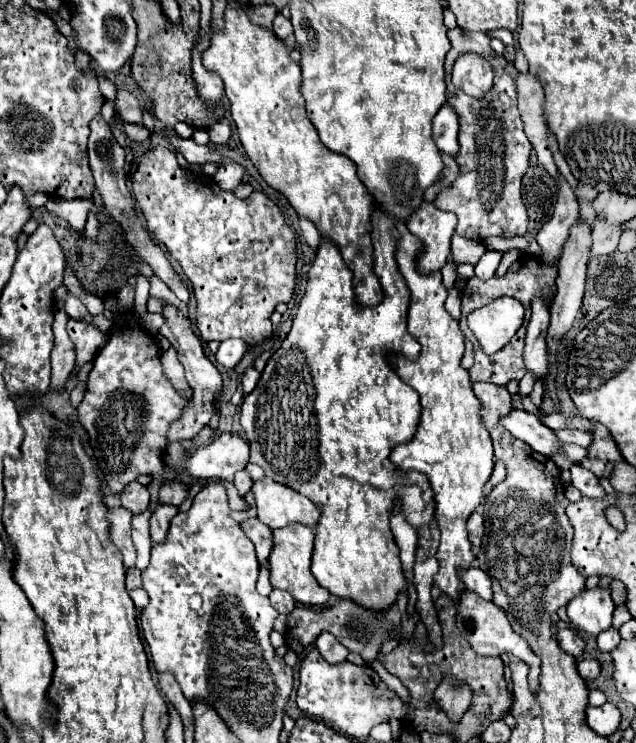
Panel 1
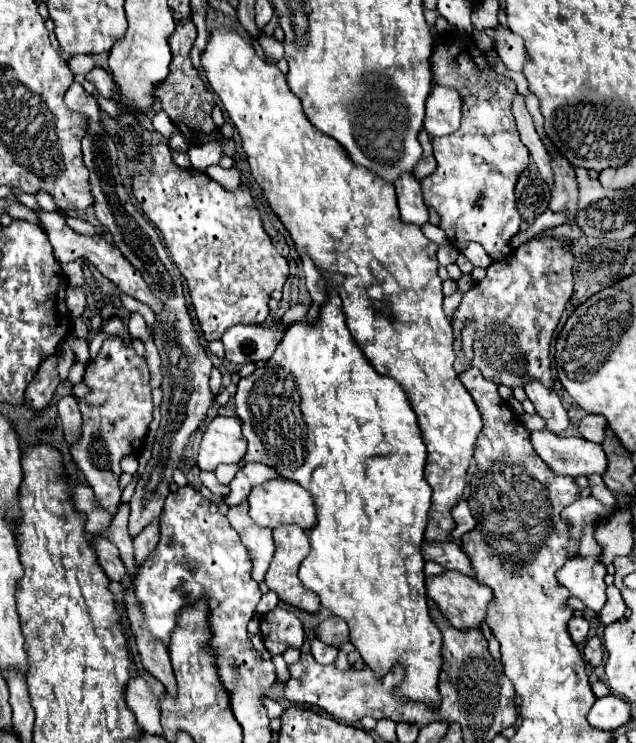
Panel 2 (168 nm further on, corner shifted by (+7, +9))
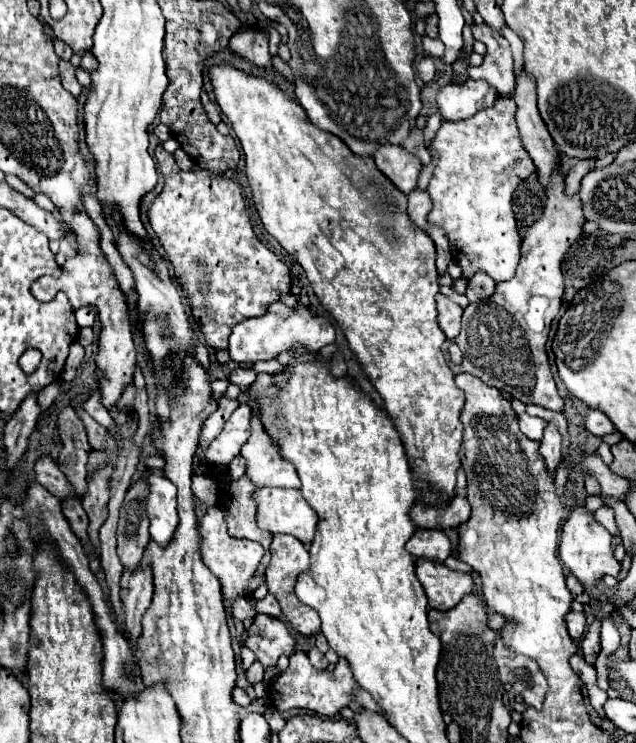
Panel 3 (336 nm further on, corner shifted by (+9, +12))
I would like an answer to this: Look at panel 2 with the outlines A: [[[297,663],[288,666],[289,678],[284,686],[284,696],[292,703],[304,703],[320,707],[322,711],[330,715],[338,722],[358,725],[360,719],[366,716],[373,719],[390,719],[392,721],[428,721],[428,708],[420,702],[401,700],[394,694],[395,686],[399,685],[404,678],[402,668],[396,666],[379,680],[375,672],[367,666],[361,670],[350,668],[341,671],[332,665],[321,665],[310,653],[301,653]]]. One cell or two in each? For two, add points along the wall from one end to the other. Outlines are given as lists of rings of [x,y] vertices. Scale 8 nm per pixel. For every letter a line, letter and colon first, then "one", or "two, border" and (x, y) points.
A: one

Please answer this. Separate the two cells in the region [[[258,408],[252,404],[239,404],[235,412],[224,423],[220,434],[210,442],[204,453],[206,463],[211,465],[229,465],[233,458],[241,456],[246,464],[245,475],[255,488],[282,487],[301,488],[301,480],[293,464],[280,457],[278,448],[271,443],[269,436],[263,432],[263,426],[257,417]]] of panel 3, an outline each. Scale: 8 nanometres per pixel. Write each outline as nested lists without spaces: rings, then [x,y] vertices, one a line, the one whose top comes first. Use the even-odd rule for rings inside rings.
[[[239,404],[235,412],[224,423],[220,434],[210,442],[204,453],[206,463],[229,465],[239,456],[251,433],[252,404]]]
[[[252,405],[251,433],[242,446],[240,456],[246,464],[245,475],[255,488],[301,488],[301,480],[293,464],[280,457],[278,448],[263,432],[257,417],[258,408]]]

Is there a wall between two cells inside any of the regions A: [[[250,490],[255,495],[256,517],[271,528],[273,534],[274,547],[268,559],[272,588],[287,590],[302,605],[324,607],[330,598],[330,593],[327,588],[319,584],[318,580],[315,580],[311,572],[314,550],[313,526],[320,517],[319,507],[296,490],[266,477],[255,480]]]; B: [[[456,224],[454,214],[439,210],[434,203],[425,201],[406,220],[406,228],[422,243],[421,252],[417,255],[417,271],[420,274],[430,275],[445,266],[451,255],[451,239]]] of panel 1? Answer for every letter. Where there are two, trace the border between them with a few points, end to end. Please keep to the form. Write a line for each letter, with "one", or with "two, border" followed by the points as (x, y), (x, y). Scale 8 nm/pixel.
A: two, border (312, 526), (294, 522), (271, 530)
B: one

